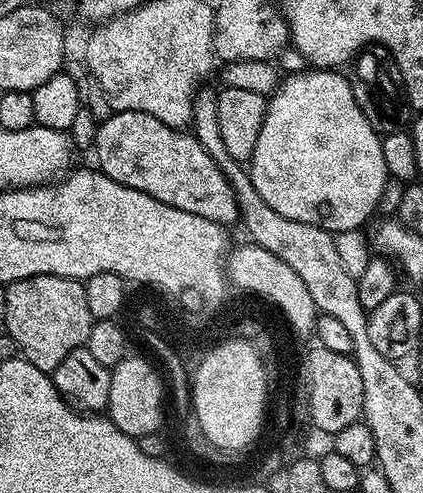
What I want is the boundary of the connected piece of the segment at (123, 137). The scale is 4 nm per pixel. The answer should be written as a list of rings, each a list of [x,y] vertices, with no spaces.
[[[115,111],[110,115],[98,122],[93,146],[100,173],[117,179],[125,187],[133,187],[133,191],[145,191],[145,195],[177,207],[177,211],[201,215],[224,227],[239,221],[239,208],[229,179],[225,179],[209,151],[201,147],[194,132],[169,127],[145,111]]]

